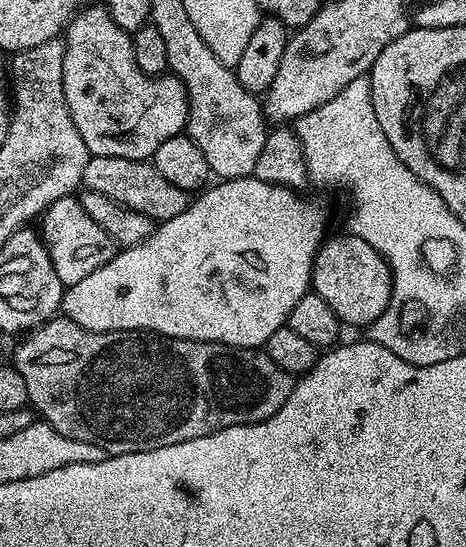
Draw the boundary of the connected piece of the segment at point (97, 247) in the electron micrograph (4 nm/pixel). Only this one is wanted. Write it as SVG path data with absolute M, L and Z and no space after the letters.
M78 195L57 198L57 202L53 202L42 212L42 220L43 245L46 246L49 258L53 262L53 270L57 270L57 278L61 278L64 286L81 282L85 274L93 274L93 270L105 266L105 262L115 257L115 240L109 234L105 234L105 230L101 230L101 226L97 226L97 222L93 222L89 214L85 214L85 206L81 206Z

